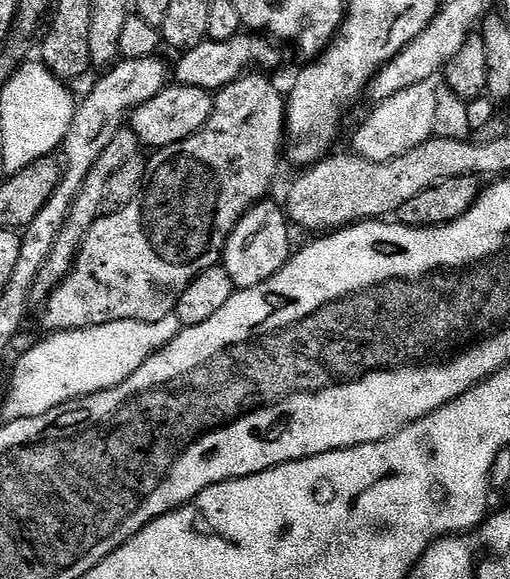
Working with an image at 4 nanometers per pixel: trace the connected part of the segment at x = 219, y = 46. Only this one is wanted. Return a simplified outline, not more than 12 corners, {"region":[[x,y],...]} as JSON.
{"region":[[261,34],[205,39],[180,53],[176,83],[216,94],[281,64]]}

